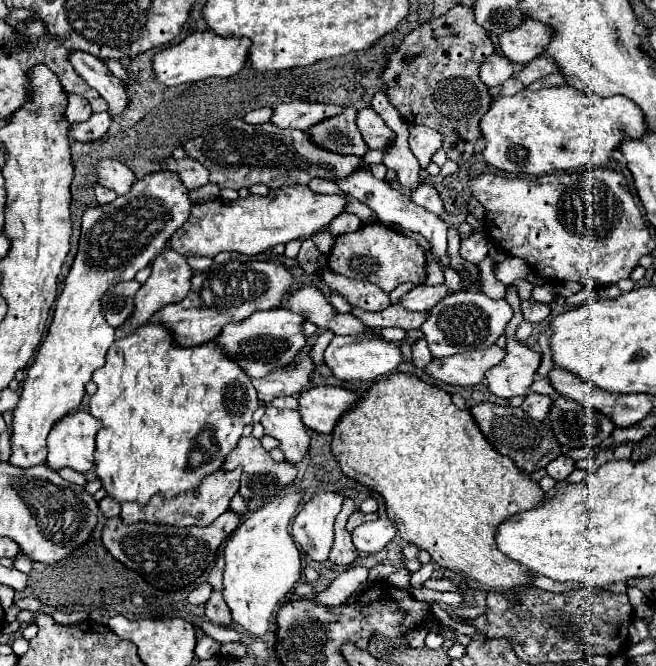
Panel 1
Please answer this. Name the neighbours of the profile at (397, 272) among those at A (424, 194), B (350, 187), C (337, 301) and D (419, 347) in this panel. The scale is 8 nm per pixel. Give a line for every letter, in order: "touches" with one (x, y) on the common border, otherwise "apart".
A: apart
B: touches (386, 224)
C: apart
D: apart

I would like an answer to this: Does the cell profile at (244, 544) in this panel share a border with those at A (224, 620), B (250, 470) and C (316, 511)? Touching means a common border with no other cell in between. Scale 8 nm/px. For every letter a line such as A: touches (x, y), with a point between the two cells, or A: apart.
A: touches (227, 606)
B: touches (271, 500)
C: touches (290, 525)

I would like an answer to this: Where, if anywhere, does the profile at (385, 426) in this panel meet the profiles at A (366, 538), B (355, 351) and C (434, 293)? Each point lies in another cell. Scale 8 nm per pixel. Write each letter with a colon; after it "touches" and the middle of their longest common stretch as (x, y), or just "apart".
A: touches (392, 524)
B: touches (382, 376)
C: apart

